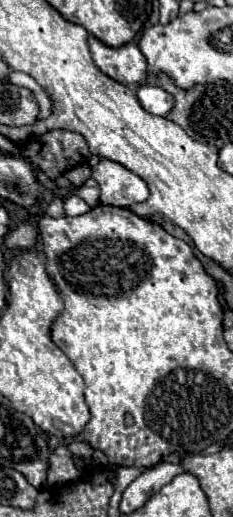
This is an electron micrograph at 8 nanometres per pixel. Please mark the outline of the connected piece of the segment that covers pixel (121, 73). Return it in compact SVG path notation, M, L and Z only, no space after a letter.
M95 36L89 38L89 48L95 64L103 74L119 84L143 84L147 78L147 60L141 50L131 42L119 48L101 44Z

